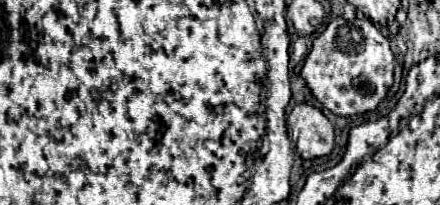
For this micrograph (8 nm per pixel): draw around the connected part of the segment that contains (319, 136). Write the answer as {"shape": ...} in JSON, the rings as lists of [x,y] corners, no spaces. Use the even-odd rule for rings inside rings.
{"shape":[[[296,104],[292,108],[288,130],[298,156],[304,160],[328,156],[334,148],[332,122],[310,104]]]}

